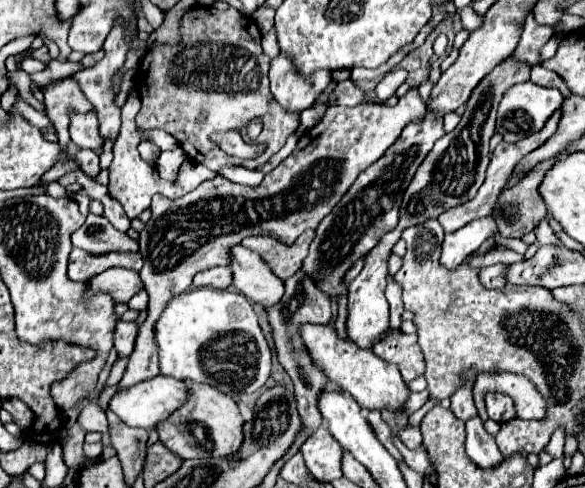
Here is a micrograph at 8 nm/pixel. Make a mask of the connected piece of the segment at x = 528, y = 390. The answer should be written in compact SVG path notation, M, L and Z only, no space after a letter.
M482 373L482 377L478 377L474 383L474 403L478 416L484 421L488 419L484 395L496 391L512 397L518 419L542 419L546 413L546 403L542 395L534 389L534 385L526 377L514 373L500 373L500 375Z

